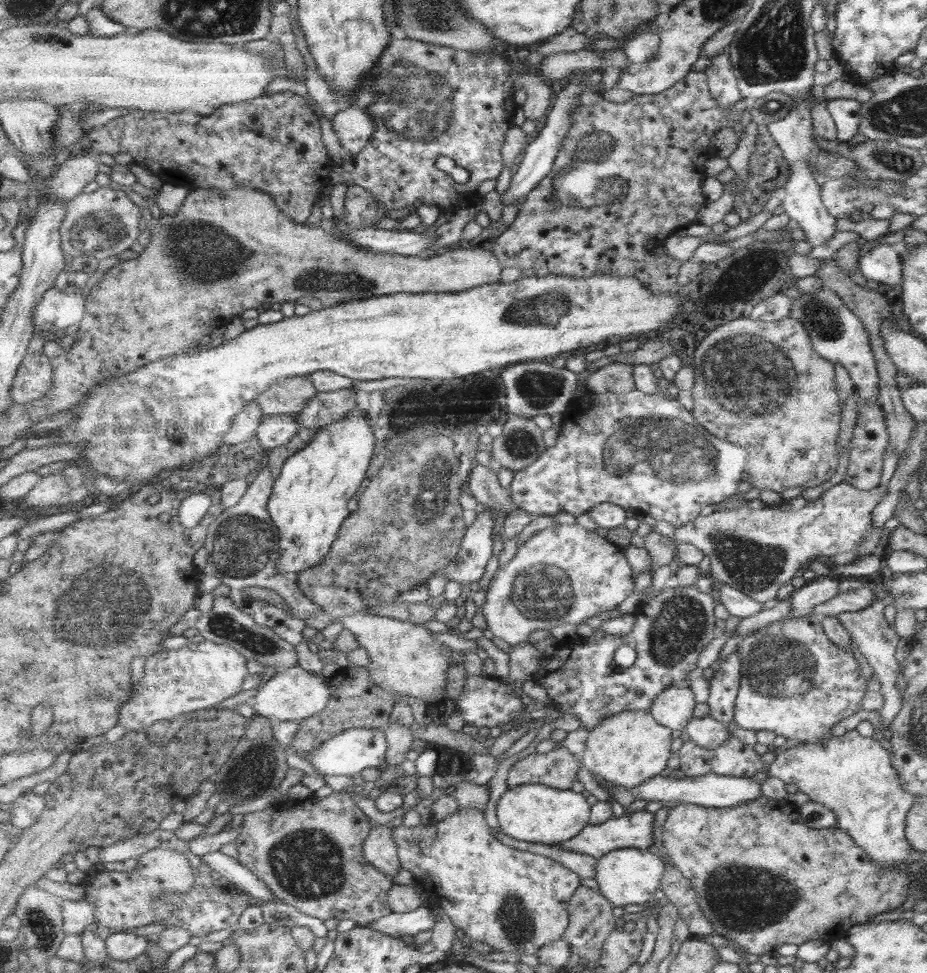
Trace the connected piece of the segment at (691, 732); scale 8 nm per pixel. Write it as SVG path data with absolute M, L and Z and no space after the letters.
M709 716L693 717L685 732L688 734L690 742L702 745L703 748L718 748L730 736L723 723Z

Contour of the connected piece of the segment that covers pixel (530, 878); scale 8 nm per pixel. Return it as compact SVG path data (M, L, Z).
M460 808L456 814L445 818L443 821L430 820L427 825L423 826L423 824L421 824L416 828L408 828L401 825L397 828L393 828L393 830L393 838L397 841L397 847L399 847L401 866L413 874L417 883L425 886L431 894L435 894L435 896L431 896L431 898L439 902L439 906L453 919L453 923L465 932L465 937L469 938L472 944L487 947L497 952L509 952L516 955L525 953L537 956L537 951L539 951L541 947L545 947L549 943L557 943L563 939L563 935L567 932L567 925L570 923L569 903L573 899L575 892L580 888L580 882L582 880L582 876L579 876L579 873L573 872L573 869L559 863L559 861L553 860L553 858L540 855L539 853L525 852L513 848L511 845L503 844L499 838L494 836L489 826L487 826L484 812L474 809Z

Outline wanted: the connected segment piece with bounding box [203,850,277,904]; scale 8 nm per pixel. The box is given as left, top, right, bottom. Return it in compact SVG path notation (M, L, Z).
M219 850L203 855L203 862L209 864L221 876L225 876L226 880L229 880L244 895L256 898L256 904L277 900L256 873L245 868L239 859L227 856Z

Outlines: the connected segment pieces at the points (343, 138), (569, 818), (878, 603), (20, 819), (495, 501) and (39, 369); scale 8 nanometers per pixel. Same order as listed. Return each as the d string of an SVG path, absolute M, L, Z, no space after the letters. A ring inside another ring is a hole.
M351 104L340 108L332 121L334 134L344 152L356 157L369 144L377 128L367 108Z
M523 784L508 788L498 800L496 816L500 831L527 842L552 845L578 836L589 824L592 805L583 794L550 788L545 784Z
M887 593L883 598L875 598L874 601L865 608L853 612L840 612L834 616L835 620L847 630L847 634L852 641L857 644L859 652L866 658L869 666L873 670L873 675L877 678L880 688L879 693L883 695L883 708L879 710L879 717L885 729L889 728L891 719L901 707L900 690L895 688L896 681L902 675L899 673L899 664L894 657L895 646L899 640L893 628L887 624L883 612L883 608L891 603L891 594Z
M32 792L19 796L13 802L11 810L9 810L9 821L15 827L25 830L33 827L43 815L48 807L45 795L33 794Z
M477 464L468 471L467 491L492 513L501 510L507 517L517 508L512 499L511 489L503 488L498 471L491 465Z
M28 352L11 387L13 402L31 404L35 400L43 399L51 391L54 382L54 366L51 360L43 353Z

